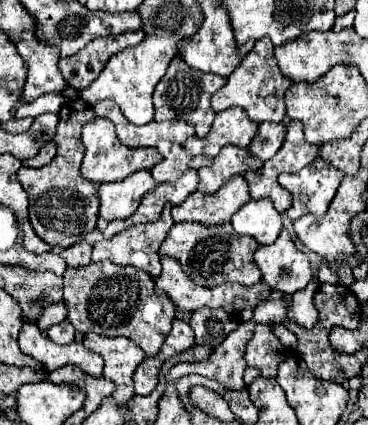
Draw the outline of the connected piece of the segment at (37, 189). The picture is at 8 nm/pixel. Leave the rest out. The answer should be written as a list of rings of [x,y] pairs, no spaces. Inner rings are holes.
[[[81,98],[67,100],[63,110],[59,110],[59,124],[53,142],[57,144],[55,158],[43,168],[21,168],[17,172],[23,190],[29,196],[29,220],[35,234],[47,242],[49,246],[67,248],[81,240],[81,236],[95,228],[97,222],[97,186],[85,180],[79,174],[81,158],[83,158],[83,144],[81,144],[81,128],[95,118],[93,108],[83,102]],[[41,230],[41,232],[37,232]],[[63,238],[63,240],[61,240]]]

